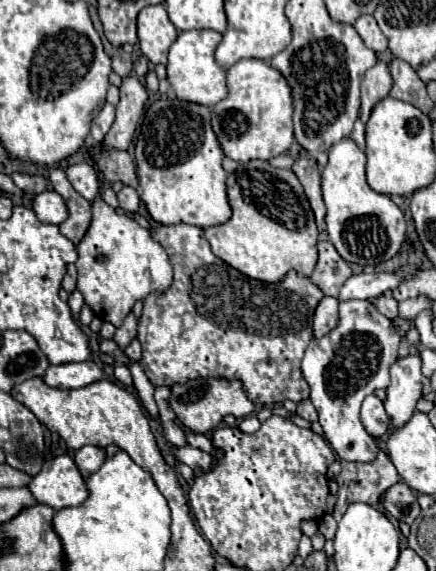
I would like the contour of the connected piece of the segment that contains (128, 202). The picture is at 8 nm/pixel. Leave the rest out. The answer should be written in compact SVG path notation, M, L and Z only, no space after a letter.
M123 187L117 193L117 197L119 197L119 207L125 209L127 213L135 213L139 209L139 195L133 187Z

